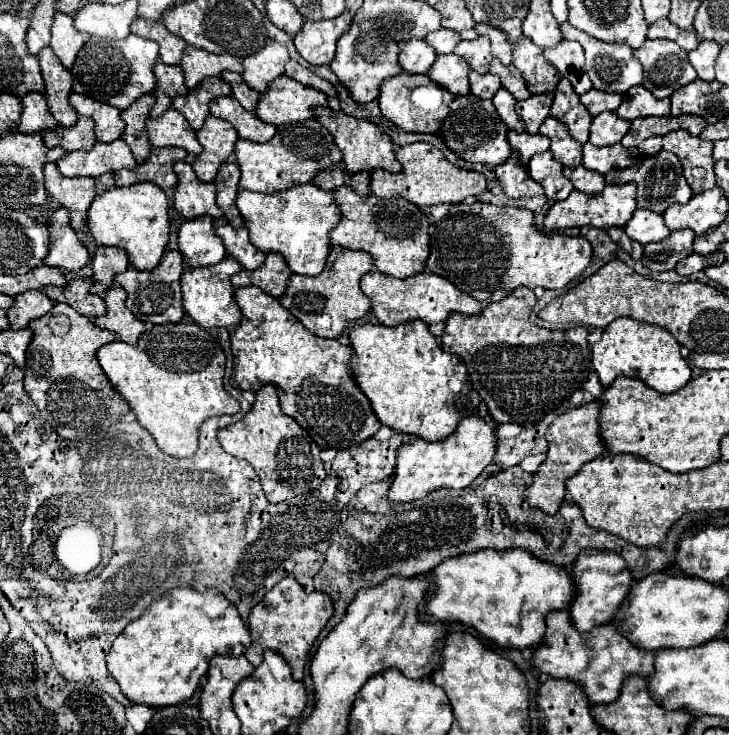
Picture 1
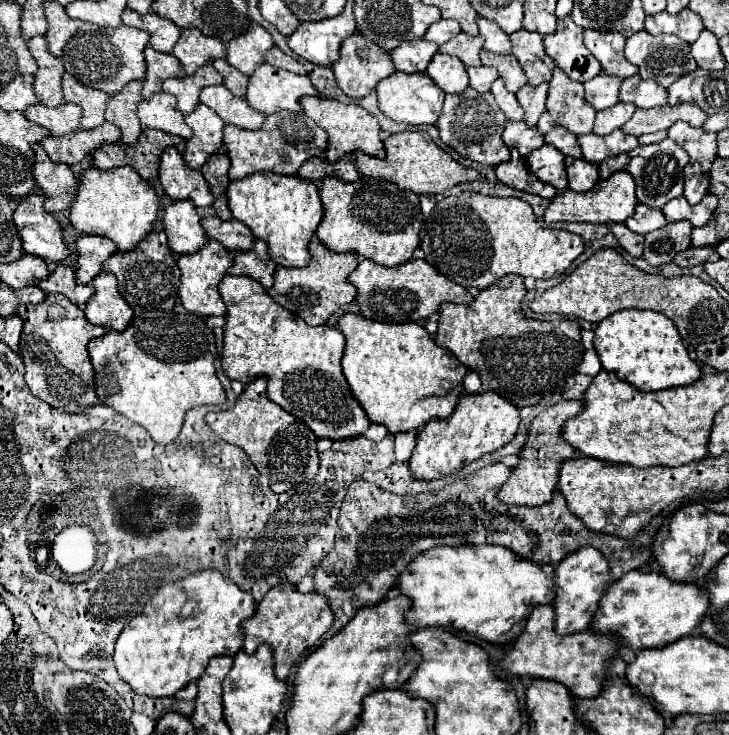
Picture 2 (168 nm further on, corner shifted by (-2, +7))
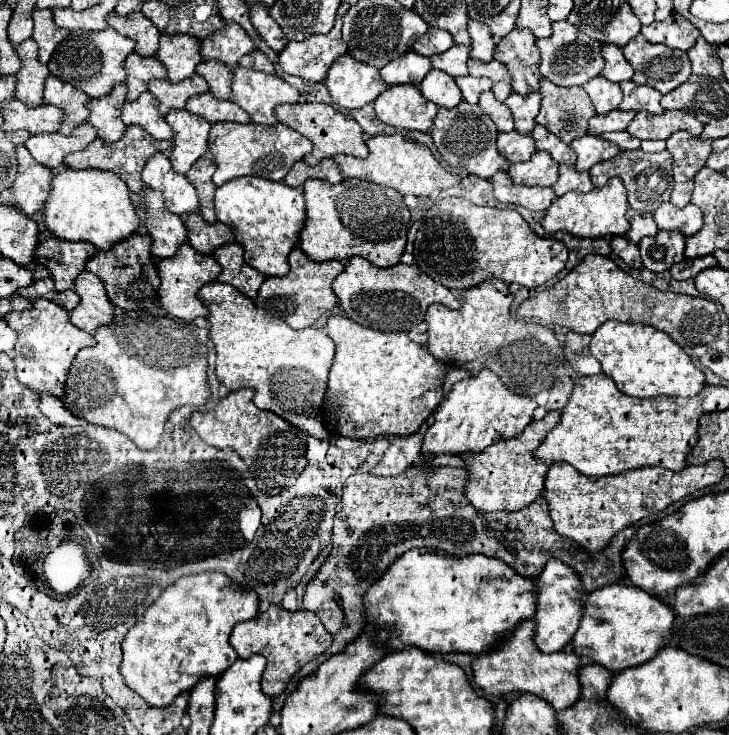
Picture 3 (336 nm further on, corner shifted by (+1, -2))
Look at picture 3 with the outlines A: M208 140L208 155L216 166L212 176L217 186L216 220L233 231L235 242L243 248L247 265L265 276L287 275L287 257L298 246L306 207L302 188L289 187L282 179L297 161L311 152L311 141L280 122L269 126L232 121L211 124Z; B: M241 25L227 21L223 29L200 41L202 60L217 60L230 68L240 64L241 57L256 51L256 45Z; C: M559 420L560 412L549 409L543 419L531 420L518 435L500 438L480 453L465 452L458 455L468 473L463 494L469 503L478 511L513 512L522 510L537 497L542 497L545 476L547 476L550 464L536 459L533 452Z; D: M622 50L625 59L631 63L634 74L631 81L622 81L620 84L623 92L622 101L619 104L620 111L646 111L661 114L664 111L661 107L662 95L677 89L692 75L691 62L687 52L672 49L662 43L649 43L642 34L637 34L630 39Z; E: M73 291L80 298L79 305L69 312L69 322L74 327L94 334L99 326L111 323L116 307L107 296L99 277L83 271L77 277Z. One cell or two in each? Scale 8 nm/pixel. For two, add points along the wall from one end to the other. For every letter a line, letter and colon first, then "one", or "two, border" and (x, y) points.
A: two, border (281, 182), (263, 176), (247, 174), (234, 176), (217, 186)
B: one
C: one
D: two, border (632, 81), (637, 84), (650, 86), (662, 94)
E: one

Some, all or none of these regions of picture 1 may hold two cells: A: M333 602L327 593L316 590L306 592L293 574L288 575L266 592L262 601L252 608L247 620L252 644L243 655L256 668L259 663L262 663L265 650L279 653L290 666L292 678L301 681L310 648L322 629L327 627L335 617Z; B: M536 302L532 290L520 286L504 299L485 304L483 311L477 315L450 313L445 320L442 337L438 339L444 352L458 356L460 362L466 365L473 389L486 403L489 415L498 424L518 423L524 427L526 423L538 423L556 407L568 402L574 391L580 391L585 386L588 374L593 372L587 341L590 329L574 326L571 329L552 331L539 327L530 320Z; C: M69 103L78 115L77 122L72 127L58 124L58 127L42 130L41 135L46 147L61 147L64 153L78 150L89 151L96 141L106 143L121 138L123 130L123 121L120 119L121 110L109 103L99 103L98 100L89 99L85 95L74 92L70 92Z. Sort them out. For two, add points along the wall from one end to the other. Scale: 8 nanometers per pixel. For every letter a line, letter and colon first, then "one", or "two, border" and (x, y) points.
A: one
B: one
C: two, border (78, 116), (85, 115), (91, 119), (94, 124), (94, 137), (97, 140)

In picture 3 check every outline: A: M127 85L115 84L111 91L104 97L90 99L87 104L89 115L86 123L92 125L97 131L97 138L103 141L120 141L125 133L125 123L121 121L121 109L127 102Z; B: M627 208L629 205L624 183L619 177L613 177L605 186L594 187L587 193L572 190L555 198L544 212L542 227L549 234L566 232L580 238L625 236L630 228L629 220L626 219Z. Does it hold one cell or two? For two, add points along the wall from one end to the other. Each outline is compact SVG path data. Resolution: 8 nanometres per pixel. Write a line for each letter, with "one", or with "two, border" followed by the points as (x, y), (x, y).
A: one
B: one

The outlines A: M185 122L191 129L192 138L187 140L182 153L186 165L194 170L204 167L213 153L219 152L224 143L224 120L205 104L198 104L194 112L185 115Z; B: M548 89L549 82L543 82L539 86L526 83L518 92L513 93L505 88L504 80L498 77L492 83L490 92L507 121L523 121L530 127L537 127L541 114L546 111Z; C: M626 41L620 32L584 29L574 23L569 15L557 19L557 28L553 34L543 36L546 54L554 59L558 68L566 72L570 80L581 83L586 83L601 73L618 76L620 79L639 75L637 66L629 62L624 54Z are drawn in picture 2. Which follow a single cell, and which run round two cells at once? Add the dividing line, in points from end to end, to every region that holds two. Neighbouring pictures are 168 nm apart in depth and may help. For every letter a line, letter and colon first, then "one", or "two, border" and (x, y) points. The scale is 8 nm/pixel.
A: one
B: two, border (515, 93), (515, 98), (523, 110), (523, 120)
C: two, border (585, 29), (582, 32), (582, 41), (600, 64), (603, 72)

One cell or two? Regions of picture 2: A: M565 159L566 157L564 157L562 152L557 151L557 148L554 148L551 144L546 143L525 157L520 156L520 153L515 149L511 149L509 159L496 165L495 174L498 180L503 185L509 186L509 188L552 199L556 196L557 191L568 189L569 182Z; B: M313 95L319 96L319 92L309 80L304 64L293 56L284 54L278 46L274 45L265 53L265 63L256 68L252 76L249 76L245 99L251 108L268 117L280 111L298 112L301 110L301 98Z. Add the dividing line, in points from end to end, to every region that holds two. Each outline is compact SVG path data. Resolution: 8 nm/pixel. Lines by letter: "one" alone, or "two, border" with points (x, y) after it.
A: two, border (525, 157), (524, 160), (527, 168), (539, 179), (549, 183), (556, 191)
B: two, border (265, 63), (267, 62), (275, 67), (306, 75)

